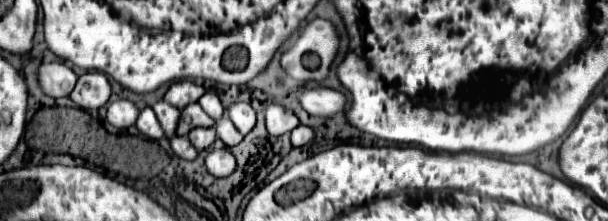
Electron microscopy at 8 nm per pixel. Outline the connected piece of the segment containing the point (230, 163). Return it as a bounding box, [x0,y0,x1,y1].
[206,148,236,178]

